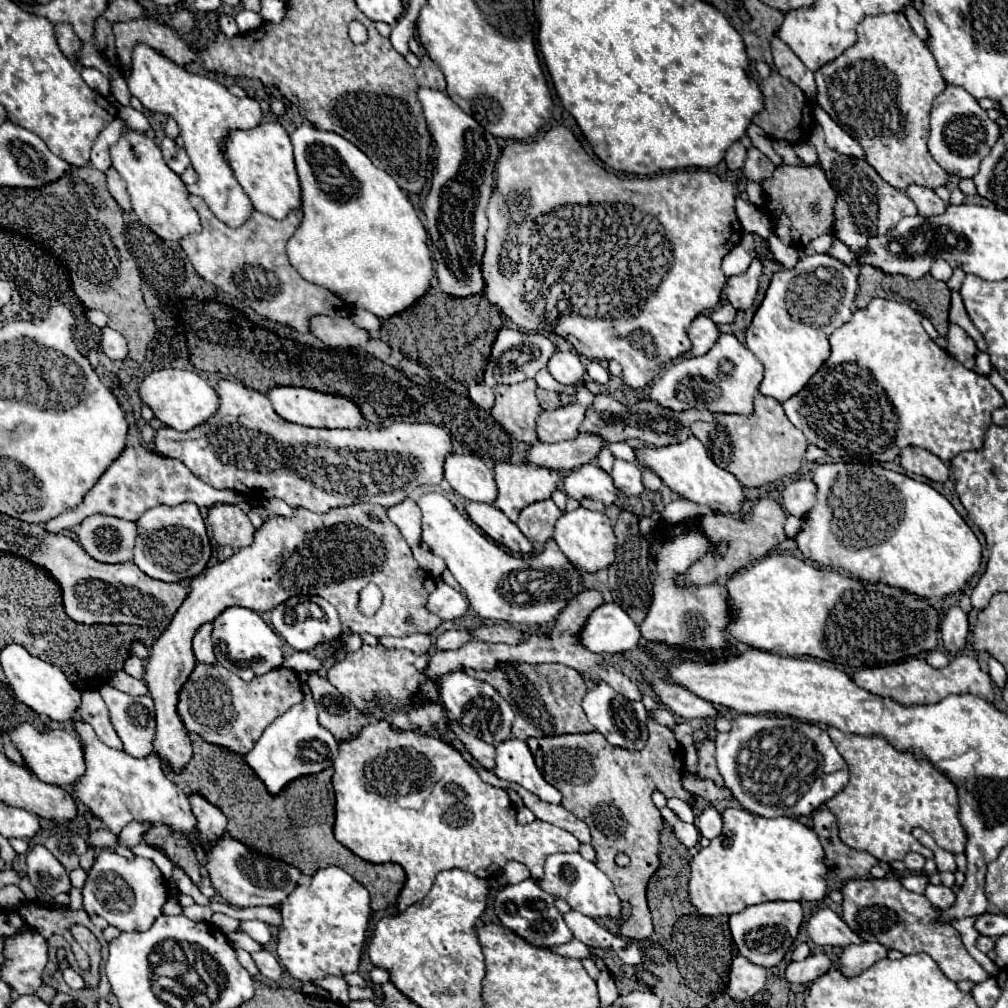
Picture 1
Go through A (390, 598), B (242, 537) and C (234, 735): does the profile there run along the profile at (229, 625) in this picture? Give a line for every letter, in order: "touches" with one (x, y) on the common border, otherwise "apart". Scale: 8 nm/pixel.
A: touches (237, 605)
B: apart
C: touches (241, 677)

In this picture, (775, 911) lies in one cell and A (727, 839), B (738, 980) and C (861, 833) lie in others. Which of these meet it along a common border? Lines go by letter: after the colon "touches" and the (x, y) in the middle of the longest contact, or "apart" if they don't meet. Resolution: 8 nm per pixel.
A: touches (764, 902)
B: touches (752, 963)
C: apart

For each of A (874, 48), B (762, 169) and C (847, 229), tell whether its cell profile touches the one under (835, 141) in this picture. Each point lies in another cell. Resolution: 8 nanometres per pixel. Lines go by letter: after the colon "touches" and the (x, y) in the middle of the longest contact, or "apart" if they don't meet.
A: touches (842, 128)
B: apart
C: touches (833, 149)

